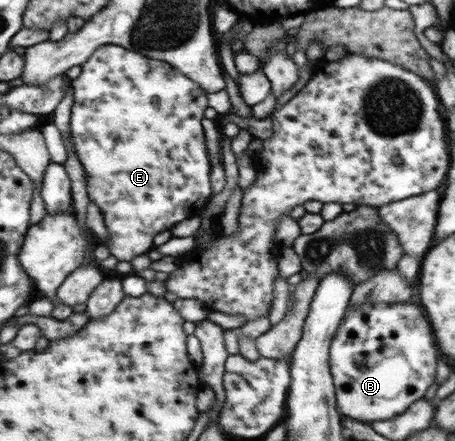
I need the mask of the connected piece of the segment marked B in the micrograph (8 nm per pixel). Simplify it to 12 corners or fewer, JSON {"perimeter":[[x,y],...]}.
{"perimeter":[[421,305],[346,313],[330,349],[345,419],[401,416],[435,381]]}

